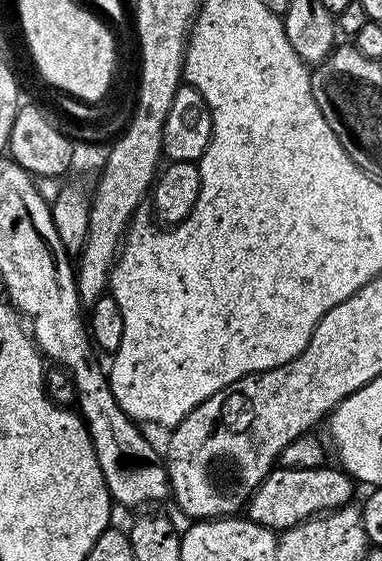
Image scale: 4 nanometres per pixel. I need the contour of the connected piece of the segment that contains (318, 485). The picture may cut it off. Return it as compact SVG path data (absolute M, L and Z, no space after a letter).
M328 468L273 469L248 498L247 520L273 531L283 531L307 521L309 517L318 517L321 513L331 513L334 509L345 508L351 502L348 500L352 497L354 482L343 469Z

